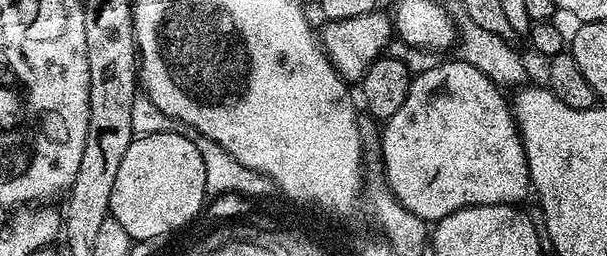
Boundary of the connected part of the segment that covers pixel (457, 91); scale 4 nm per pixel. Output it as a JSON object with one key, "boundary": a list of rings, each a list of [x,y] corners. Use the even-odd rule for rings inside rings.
{"boundary":[[[454,57],[451,63],[442,63],[439,67],[430,67],[427,71],[422,71],[413,76],[408,89],[408,97],[404,97],[404,105],[392,113],[392,117],[385,120],[382,131],[382,159],[386,162],[386,183],[391,195],[404,204],[413,215],[427,221],[437,221],[443,219],[445,215],[451,215],[453,211],[458,211],[462,207],[483,207],[486,203],[508,203],[517,204],[517,199],[522,199],[531,190],[530,174],[526,164],[526,154],[522,148],[522,139],[518,136],[518,125],[514,121],[514,112],[511,104],[501,95],[500,87],[489,79],[480,69],[474,68],[465,60]]]}

